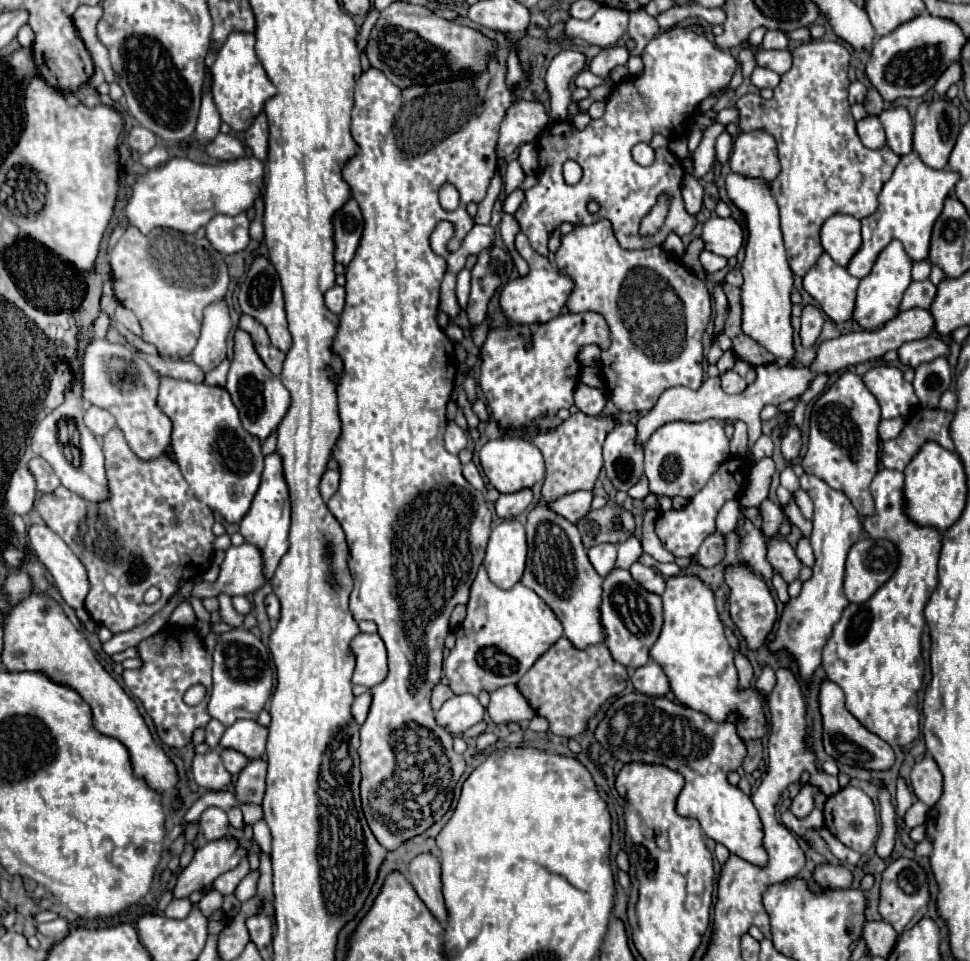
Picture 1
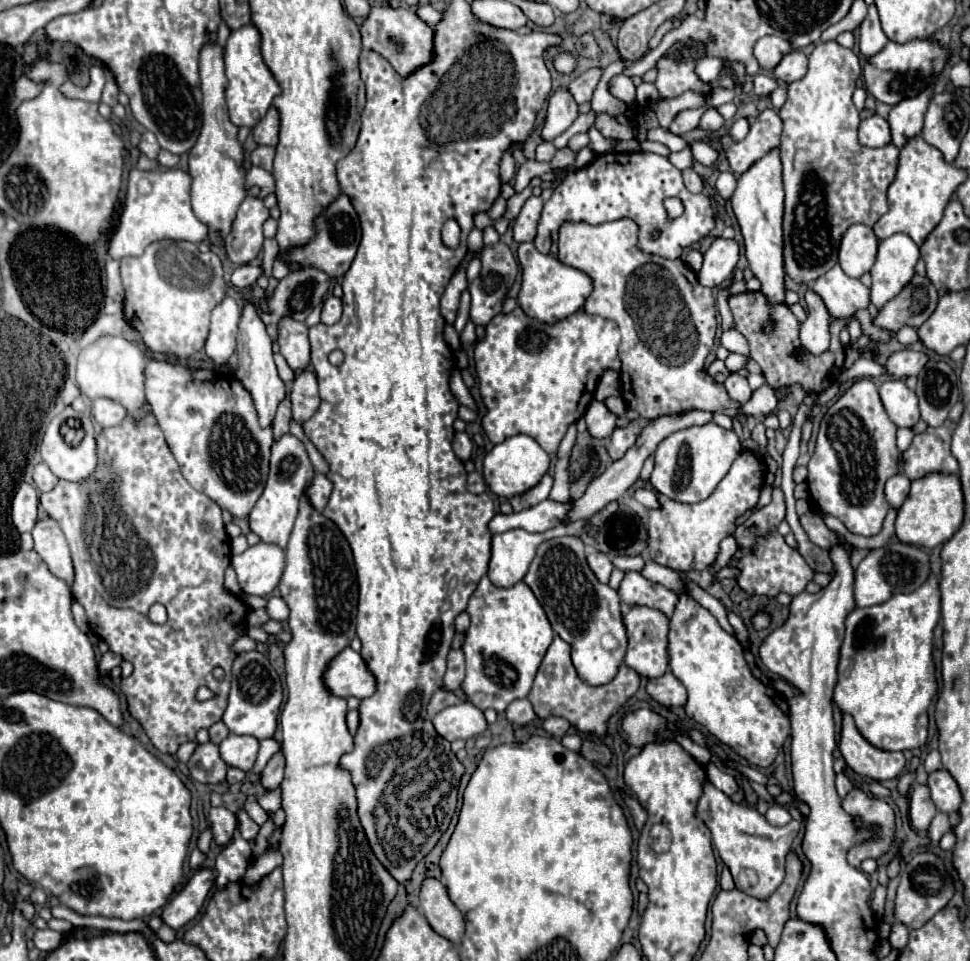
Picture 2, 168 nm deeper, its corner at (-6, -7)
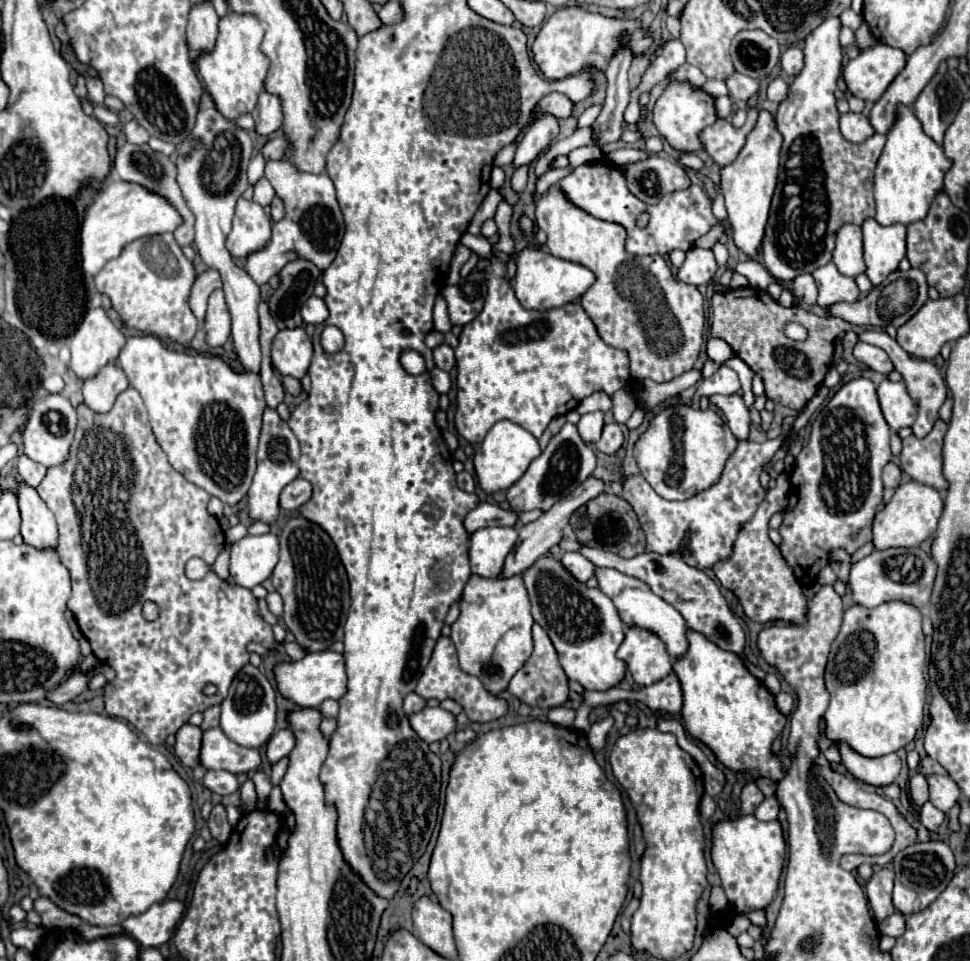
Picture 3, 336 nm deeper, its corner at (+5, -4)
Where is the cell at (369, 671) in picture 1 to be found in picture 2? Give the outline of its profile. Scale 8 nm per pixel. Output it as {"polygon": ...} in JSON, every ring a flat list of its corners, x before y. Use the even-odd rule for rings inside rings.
{"polygon":[[345,647,333,657,323,671,323,685,335,697,365,699,375,693,375,677,367,671,363,657,351,647]]}

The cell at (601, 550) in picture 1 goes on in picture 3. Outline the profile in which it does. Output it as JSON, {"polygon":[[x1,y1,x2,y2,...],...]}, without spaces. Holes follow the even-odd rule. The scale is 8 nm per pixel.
{"polygon":[[566,552,562,556,562,564,576,576,576,580,580,582,588,582,592,576,594,576,594,570,596,566,586,558,582,556,580,552]]}

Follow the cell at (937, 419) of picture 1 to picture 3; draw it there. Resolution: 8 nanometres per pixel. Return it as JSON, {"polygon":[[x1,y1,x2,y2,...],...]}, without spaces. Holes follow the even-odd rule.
{"polygon":[[936,420,932,432,924,438,916,438,914,434,902,440,902,454,900,454,900,468,902,472,906,472,912,480,928,484,936,490,946,490,946,478,942,474,942,438,946,434,948,426,944,420]]}

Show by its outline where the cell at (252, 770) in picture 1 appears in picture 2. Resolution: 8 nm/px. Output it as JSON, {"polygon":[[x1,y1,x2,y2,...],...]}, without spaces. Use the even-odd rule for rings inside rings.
{"polygon":[[277,751,277,753,269,759,269,763,267,763,267,767,265,767,263,775,261,775,263,785,265,785,267,789,277,789,279,783,283,781,283,771,285,771,285,757,283,757,281,751]]}

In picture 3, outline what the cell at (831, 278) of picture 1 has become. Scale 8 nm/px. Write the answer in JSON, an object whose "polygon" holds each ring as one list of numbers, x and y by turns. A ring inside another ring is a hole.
{"polygon":[[828,262,826,266,814,270,812,276,818,286,818,306,822,310,828,310,832,304,838,302,856,302,860,296,854,278,840,274,834,262]]}

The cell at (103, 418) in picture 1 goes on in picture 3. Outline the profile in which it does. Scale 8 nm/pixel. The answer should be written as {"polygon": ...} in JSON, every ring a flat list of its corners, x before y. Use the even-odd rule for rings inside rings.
{"polygon":[[108,364,102,368,102,372,90,380,84,382,82,394,84,394,84,404,92,408,94,412,110,412,112,404,116,402,116,396,128,388,128,378,120,370,120,366]]}

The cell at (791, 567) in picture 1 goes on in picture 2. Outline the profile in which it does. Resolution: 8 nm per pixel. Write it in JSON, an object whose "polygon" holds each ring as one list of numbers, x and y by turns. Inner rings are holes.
{"polygon":[[775,487,773,501,757,511,753,511,747,519,743,519,735,531,737,551,727,563,729,567,739,569,735,581,749,595,765,595,775,599,777,593,787,593,797,597,805,591,807,583,813,579,815,571,807,565,807,561,799,555,797,549,791,549,785,539,779,535,777,527,785,519,785,497,781,487]]}

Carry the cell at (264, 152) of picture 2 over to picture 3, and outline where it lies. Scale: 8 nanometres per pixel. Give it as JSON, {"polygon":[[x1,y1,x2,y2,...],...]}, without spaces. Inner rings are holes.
{"polygon":[[272,136,264,146,262,146,262,156,266,160,280,160,286,150,286,138,284,136]]}

